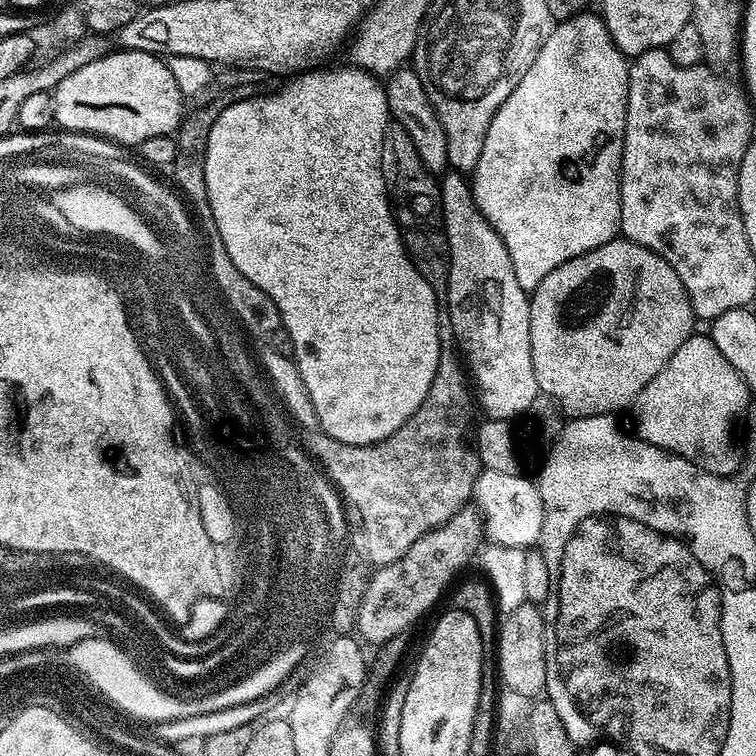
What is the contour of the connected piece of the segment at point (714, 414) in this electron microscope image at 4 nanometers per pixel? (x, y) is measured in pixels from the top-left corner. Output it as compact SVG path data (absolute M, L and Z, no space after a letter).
M693 334L686 342L682 342L682 346L678 346L678 350L674 354L674 358L670 358L670 362L666 362L666 366L662 366L662 370L658 370L658 374L654 374L654 378L650 378L650 382L646 382L646 390L642 390L642 394L638 394L634 405L634 413L636 412L636 432L635 435L639 439L650 442L653 448L665 448L669 454L686 458L690 463L698 465L703 472L714 474L717 478L732 478L741 471L741 453L736 453L736 423L749 411L750 393L746 382L738 374L738 370L734 370L734 366L730 366L730 362L726 362L726 358L722 358L722 350L718 350L718 346L714 346L711 335Z

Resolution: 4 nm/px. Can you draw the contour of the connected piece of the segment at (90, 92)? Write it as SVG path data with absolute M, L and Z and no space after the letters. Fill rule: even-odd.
M115 51L57 85L55 123L69 132L91 133L121 146L139 146L155 135L172 136L181 122L182 95L167 63L148 52Z

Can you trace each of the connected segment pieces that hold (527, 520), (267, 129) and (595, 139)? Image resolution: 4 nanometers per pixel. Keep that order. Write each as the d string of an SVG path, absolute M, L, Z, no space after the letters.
M483 469L476 479L472 495L488 544L528 550L539 541L544 503L535 483L531 479L527 480L524 474L498 474L498 470Z
M355 66L347 67L330 72L305 71L289 79L292 81L277 96L254 96L222 110L210 130L206 146L206 194L212 211L211 227L221 235L219 243L226 246L230 262L234 262L236 269L265 292L274 306L278 306L283 331L292 343L291 359L310 394L310 402L316 411L314 420L323 435L337 444L376 444L390 438L422 406L440 361L442 312L436 309L438 301L430 282L422 278L412 257L404 251L402 228L392 217L390 184L382 170L382 142L390 123L387 91L371 73Z
M585 10L579 16L569 20L561 20L553 27L550 38L542 46L538 58L534 58L534 66L522 74L522 82L514 86L514 94L498 106L494 118L490 122L490 130L486 130L486 142L482 142L482 158L478 158L478 166L470 174L472 193L480 213L498 230L506 250L510 254L510 262L514 266L514 278L518 278L518 286L529 294L562 262L570 262L570 258L578 258L578 254L594 250L606 242L617 239L621 235L620 215L620 167L624 153L624 131L626 130L626 110L628 109L628 66L629 61L624 53L618 50L614 38L610 38L608 27L599 15L591 16Z

